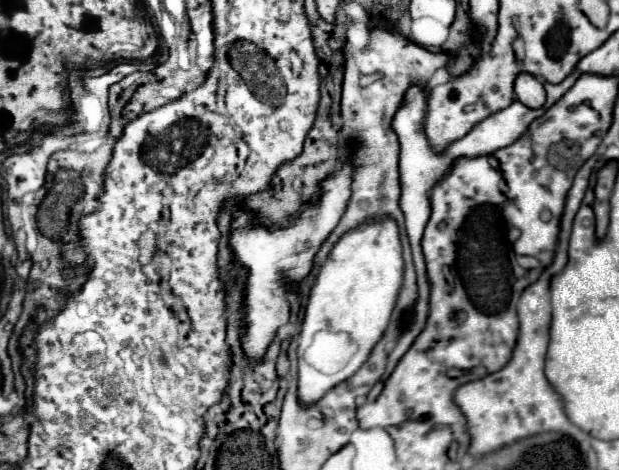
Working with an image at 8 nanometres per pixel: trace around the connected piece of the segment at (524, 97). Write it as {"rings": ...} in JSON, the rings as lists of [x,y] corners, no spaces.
{"rings":[[[519,74],[515,82],[515,96],[527,108],[541,108],[545,104],[543,82],[533,78],[531,74]]]}

